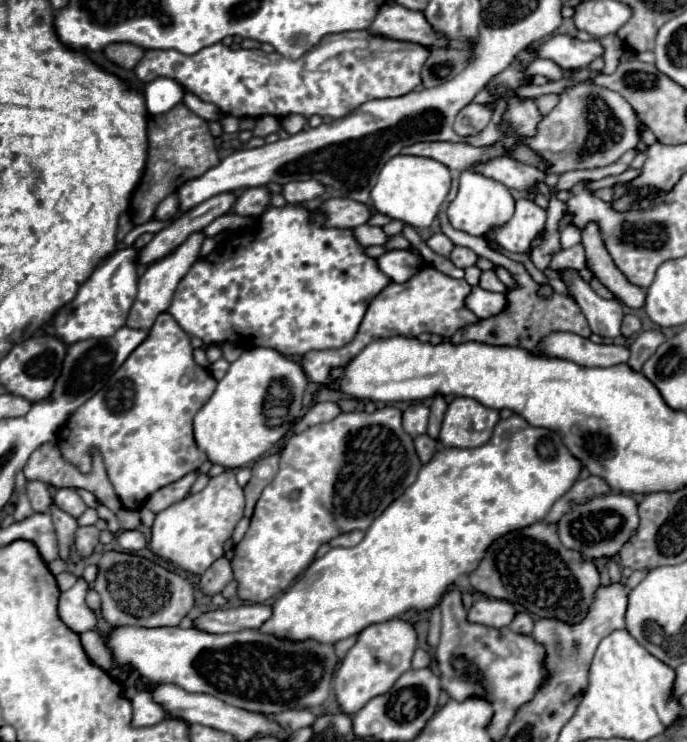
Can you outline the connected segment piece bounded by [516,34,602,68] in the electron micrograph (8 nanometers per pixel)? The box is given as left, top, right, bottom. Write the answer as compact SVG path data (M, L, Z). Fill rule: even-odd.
M558 34L558 36L552 36L548 42L540 44L536 48L536 52L528 48L528 50L520 52L516 58L522 64L530 64L534 60L534 56L550 58L560 68L586 68L586 66L590 66L592 60L602 56L602 50L600 50L600 44L596 40L580 42L572 36Z

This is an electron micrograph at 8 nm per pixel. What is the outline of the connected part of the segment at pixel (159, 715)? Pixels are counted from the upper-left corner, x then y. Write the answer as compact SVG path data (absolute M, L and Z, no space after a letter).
M138 690L132 698L132 724L134 726L154 726L166 718L166 712L156 704L146 690Z

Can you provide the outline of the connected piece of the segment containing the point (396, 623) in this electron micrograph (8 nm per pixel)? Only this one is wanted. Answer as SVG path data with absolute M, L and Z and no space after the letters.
M392 618L388 622L364 628L358 634L356 644L348 650L348 654L344 656L334 674L334 692L342 710L346 714L354 714L358 712L358 708L362 708L362 704L366 704L366 700L386 692L386 688L390 688L390 684L394 684L394 680L402 676L402 672L410 670L414 650L416 650L416 630L406 620Z

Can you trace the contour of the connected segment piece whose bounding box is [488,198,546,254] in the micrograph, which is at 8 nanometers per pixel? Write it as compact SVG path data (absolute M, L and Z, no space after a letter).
M516 200L516 212L512 220L496 228L488 240L494 240L498 246L502 246L508 252L520 252L520 254L532 254L532 242L544 232L546 228L546 210L540 208L532 200Z

